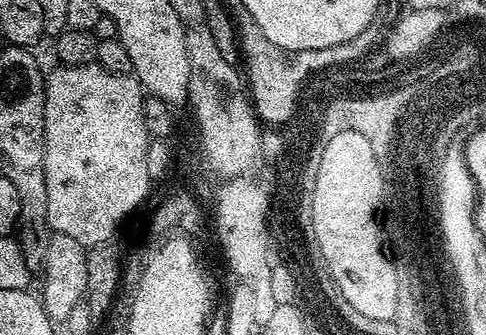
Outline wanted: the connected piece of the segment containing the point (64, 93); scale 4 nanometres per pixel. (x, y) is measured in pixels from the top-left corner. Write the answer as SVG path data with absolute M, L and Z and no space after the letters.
M99 63L91 65L60 65L53 73L44 78L44 142L46 143L46 195L48 196L48 222L52 224L52 233L70 235L79 245L91 247L106 245L113 240L116 228L148 197L148 184L154 181L148 171L148 147L150 134L144 120L145 90L135 76L127 73L112 73Z

